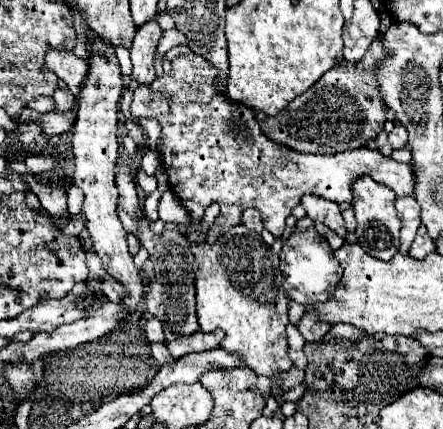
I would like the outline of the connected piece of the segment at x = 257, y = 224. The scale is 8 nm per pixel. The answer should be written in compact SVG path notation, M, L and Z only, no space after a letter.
M248 208L248 210L244 210L244 214L242 214L242 224L248 226L250 230L256 230L256 232L262 232L262 230L264 230L262 220L260 220L260 214L258 214L256 208Z

